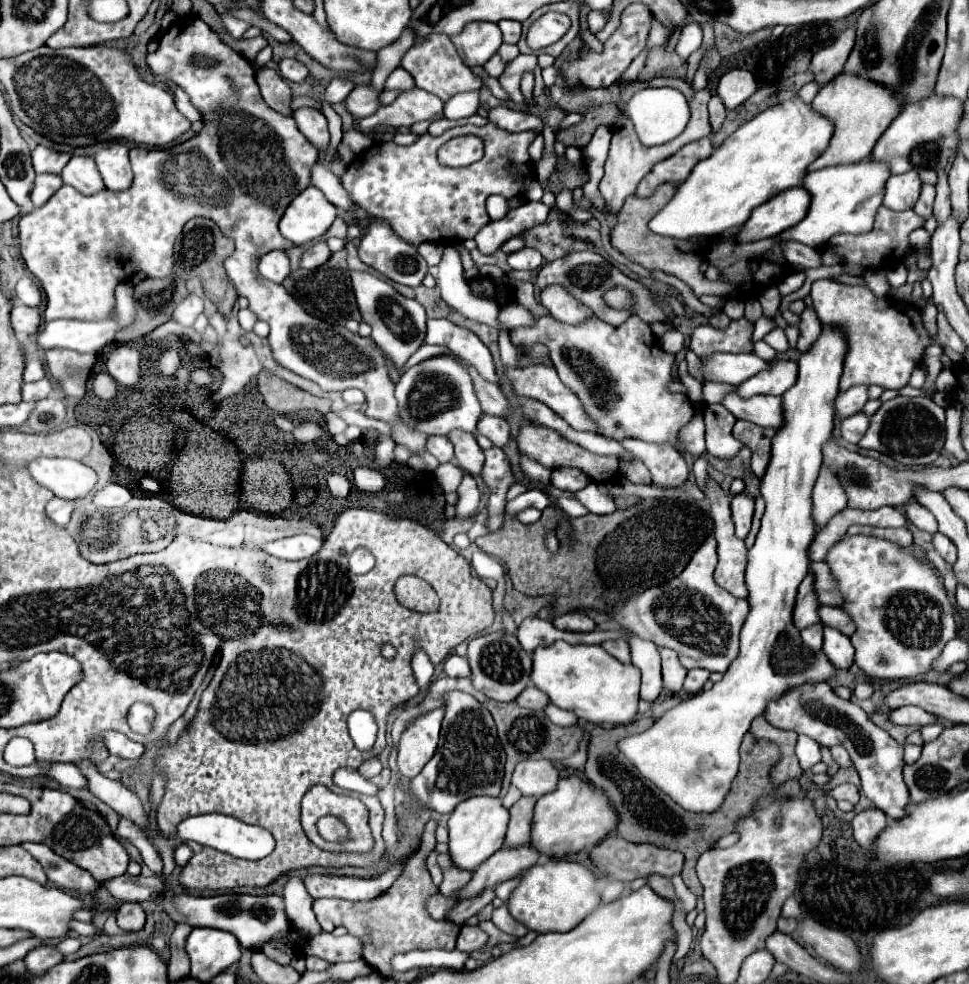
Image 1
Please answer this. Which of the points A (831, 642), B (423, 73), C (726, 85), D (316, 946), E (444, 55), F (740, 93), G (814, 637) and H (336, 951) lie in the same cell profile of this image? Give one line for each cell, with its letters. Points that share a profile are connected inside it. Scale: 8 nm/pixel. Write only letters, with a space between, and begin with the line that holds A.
A
B E
C F
D H
G

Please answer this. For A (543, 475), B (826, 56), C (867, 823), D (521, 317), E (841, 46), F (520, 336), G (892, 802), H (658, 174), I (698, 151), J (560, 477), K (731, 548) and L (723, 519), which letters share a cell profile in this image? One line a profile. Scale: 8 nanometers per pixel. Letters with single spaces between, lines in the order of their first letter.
A
B E
C
D
F
G
H I
J
K L

